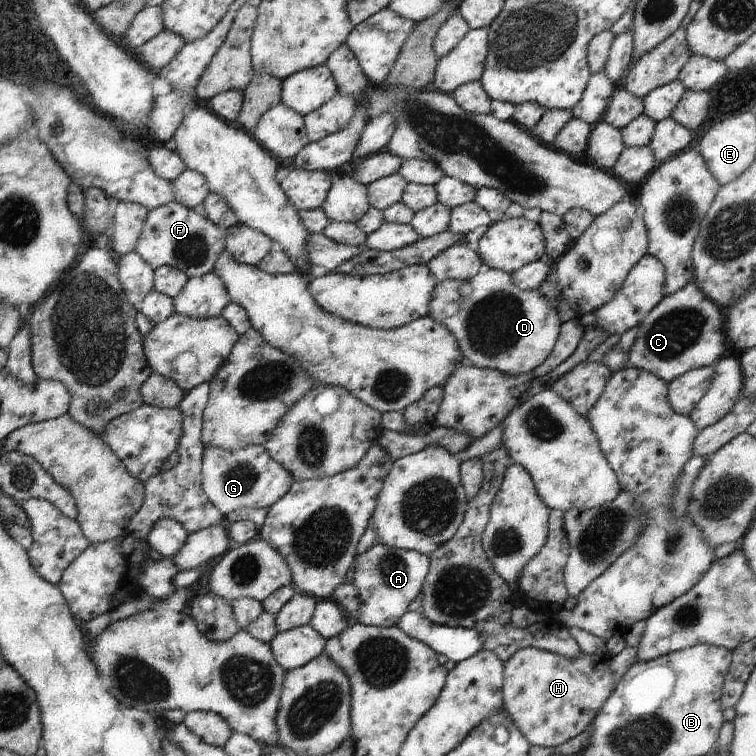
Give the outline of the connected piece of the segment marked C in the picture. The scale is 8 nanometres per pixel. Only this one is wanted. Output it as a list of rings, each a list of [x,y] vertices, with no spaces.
[[[693,282],[686,284],[678,292],[664,296],[660,303],[650,313],[646,314],[637,328],[636,339],[632,349],[627,354],[627,360],[632,367],[650,372],[668,384],[690,370],[714,365],[729,351],[730,346],[724,330],[722,309],[712,303]]]

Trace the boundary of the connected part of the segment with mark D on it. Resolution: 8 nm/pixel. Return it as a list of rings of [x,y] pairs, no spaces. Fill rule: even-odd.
[[[485,268],[482,270],[478,276],[474,276],[470,282],[462,281],[459,279],[447,279],[437,283],[431,293],[430,303],[428,304],[429,314],[428,317],[432,318],[437,324],[440,324],[443,328],[446,328],[452,337],[456,340],[457,346],[464,357],[464,360],[473,365],[474,367],[480,369],[491,369],[500,372],[502,375],[507,376],[519,376],[528,375],[533,372],[533,370],[540,366],[551,354],[553,348],[558,339],[562,321],[558,316],[558,312],[555,307],[545,298],[542,291],[538,289],[535,290],[519,290],[512,281],[511,275],[506,272],[500,271],[499,269]],[[464,286],[464,303],[462,308],[464,309],[464,318],[454,319],[454,316],[458,316],[460,312],[460,288]]]

